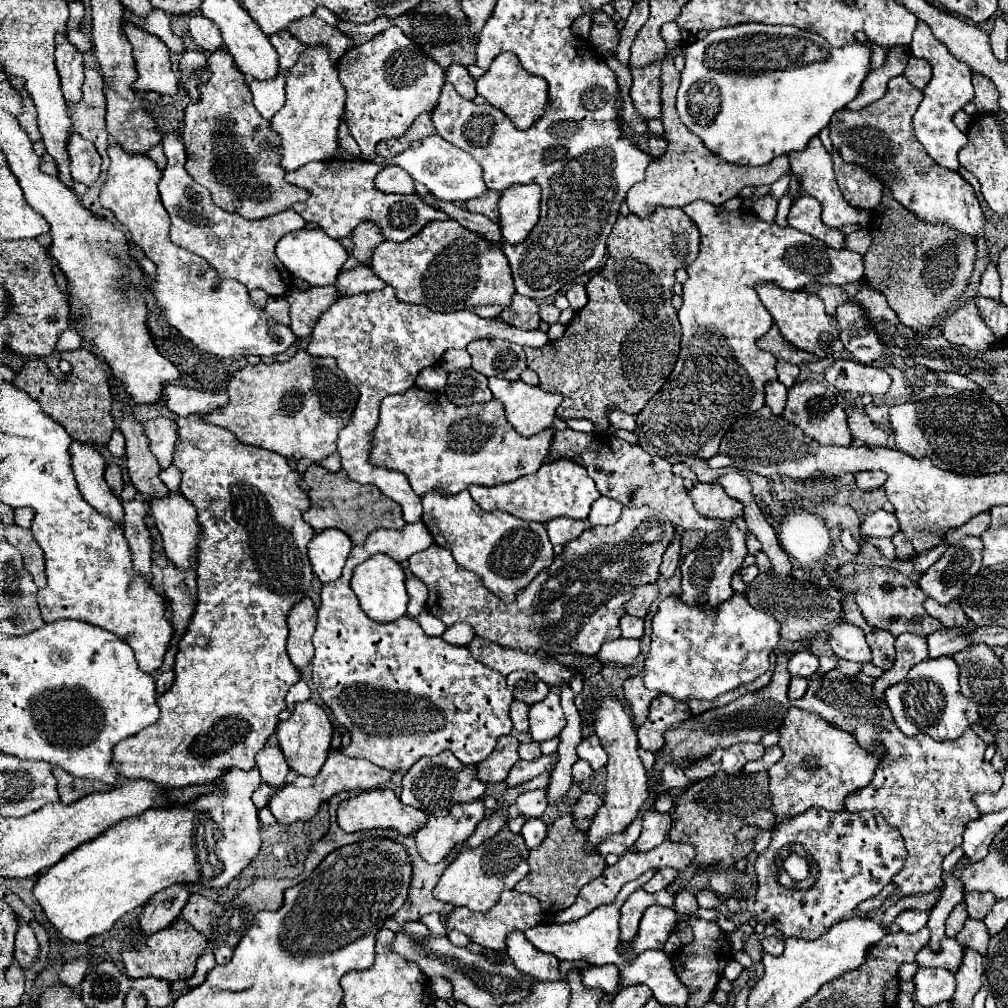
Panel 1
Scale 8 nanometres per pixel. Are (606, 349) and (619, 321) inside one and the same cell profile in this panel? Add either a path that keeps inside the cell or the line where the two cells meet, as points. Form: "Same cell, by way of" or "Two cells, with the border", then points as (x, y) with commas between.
Same cell, by way of (612, 334)

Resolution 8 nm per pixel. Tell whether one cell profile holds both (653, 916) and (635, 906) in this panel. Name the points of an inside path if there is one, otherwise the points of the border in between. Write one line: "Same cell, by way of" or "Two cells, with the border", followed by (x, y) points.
Two cells, with the border (629, 944), (637, 936), (639, 922), (643, 917), (643, 912), (649, 906), (673, 907)

